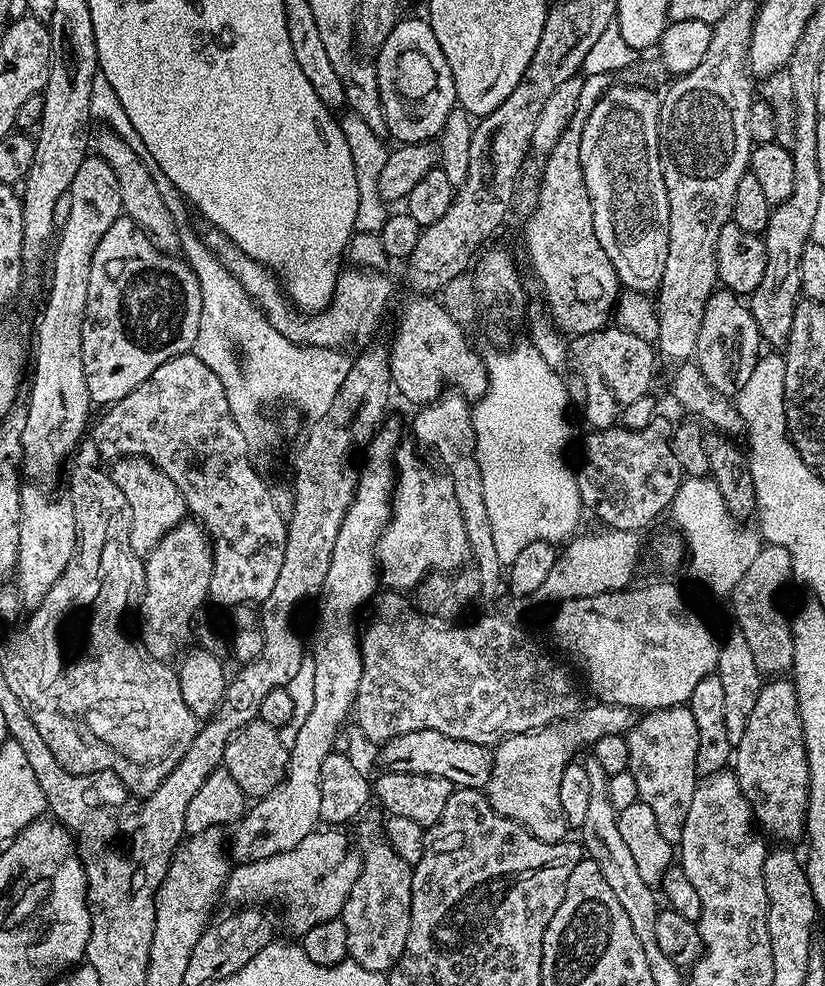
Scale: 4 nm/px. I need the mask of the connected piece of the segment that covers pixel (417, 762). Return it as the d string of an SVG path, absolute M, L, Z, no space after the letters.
M414 730L387 741L380 752L383 767L390 772L426 774L434 778L446 778L456 788L487 789L492 777L492 752L483 744L466 742L462 738L450 738L438 734L438 730Z

